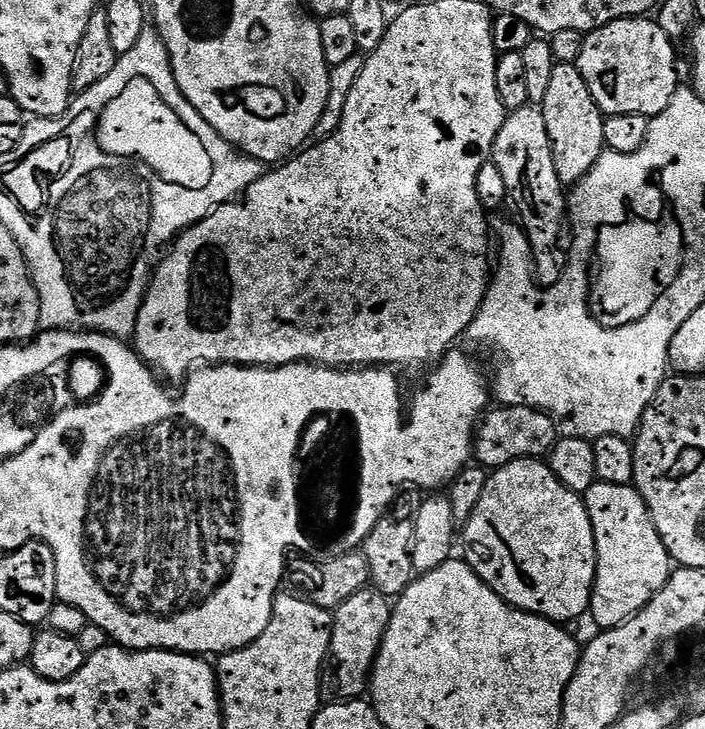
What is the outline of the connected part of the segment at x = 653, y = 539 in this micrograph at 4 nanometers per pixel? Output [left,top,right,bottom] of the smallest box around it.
[582,484,674,630]

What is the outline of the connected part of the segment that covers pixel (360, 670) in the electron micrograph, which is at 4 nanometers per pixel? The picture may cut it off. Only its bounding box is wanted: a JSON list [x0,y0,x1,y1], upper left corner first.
[326,586,392,702]

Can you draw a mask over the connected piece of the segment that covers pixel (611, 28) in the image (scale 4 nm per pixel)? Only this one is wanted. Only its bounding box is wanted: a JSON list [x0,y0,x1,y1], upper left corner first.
[576,18,681,117]

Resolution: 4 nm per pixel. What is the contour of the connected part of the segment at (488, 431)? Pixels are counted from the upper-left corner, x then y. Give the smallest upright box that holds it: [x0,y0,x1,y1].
[474,403,558,470]

